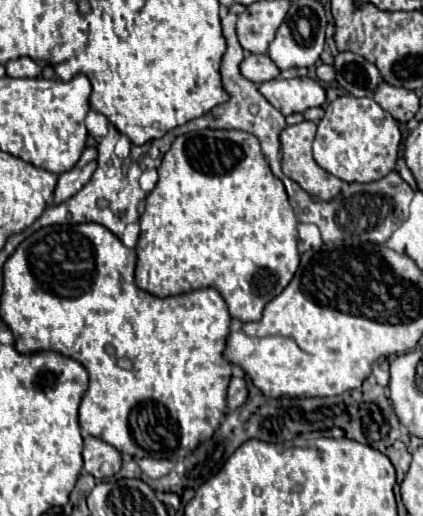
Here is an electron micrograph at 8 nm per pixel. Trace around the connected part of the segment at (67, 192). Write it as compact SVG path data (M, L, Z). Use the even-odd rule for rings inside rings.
M89 146L81 154L79 162L71 170L67 170L59 176L59 182L57 182L57 188L53 194L53 206L61 204L61 202L69 200L73 194L77 194L89 182L95 168L97 168L97 150L95 150L95 146Z

